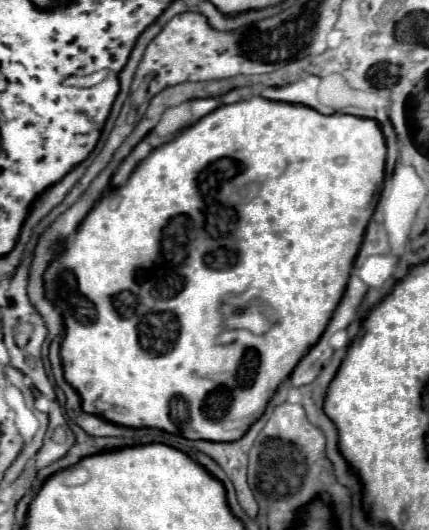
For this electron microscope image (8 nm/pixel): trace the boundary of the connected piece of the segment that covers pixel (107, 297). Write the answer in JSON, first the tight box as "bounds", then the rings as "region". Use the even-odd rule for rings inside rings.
{"bounds":[45,97,387,443],"region":[[[253,97],[253,99],[249,99],[249,101],[239,101],[239,103],[233,103],[233,105],[223,105],[223,107],[219,107],[219,109],[215,109],[215,111],[211,111],[211,113],[209,113],[209,115],[207,115],[207,117],[203,117],[203,119],[199,119],[199,121],[197,121],[197,123],[195,123],[195,125],[193,125],[193,127],[187,127],[187,129],[185,129],[185,131],[183,131],[183,133],[179,133],[179,135],[177,135],[177,137],[175,137],[175,139],[173,139],[173,141],[169,141],[169,143],[165,143],[165,145],[161,145],[161,147],[157,147],[157,149],[153,149],[153,151],[151,151],[151,155],[149,155],[149,157],[147,157],[147,159],[145,159],[145,161],[141,161],[141,163],[139,163],[139,165],[137,165],[137,169],[135,169],[135,171],[133,171],[133,173],[131,173],[131,177],[129,177],[129,179],[127,179],[127,183],[123,183],[123,185],[121,185],[121,187],[119,187],[119,189],[111,189],[111,195],[107,195],[107,197],[103,197],[103,199],[101,199],[101,201],[99,201],[99,203],[97,203],[97,205],[95,205],[95,207],[93,207],[93,209],[91,209],[91,211],[89,211],[89,213],[87,213],[87,217],[85,217],[85,219],[83,219],[83,223],[81,223],[81,225],[79,225],[79,229],[77,229],[77,233],[75,233],[75,239],[73,239],[73,243],[71,243],[71,245],[65,245],[65,247],[63,247],[63,251],[61,251],[61,255],[59,255],[59,257],[57,257],[57,259],[55,259],[55,261],[51,261],[51,263],[49,263],[49,267],[47,267],[47,271],[45,271],[45,291],[47,291],[47,297],[49,297],[49,299],[51,299],[51,301],[55,301],[55,305],[57,305],[57,307],[59,307],[59,309],[61,309],[61,313],[63,313],[63,321],[65,321],[65,337],[63,337],[63,343],[61,343],[61,361],[63,361],[63,371],[65,371],[65,379],[67,379],[67,383],[69,383],[69,385],[71,385],[71,387],[73,387],[73,389],[75,389],[75,391],[77,391],[77,393],[79,393],[79,397],[81,397],[81,409],[83,409],[83,411],[87,411],[87,413],[93,413],[93,415],[99,415],[99,417],[103,417],[103,419],[107,419],[107,421],[111,421],[111,423],[115,423],[115,425],[123,425],[123,427],[135,427],[135,429],[141,429],[141,427],[153,427],[153,429],[161,429],[161,431],[167,431],[167,433],[173,433],[173,435],[181,435],[181,437],[185,437],[185,439],[203,439],[203,441],[213,441],[213,443],[229,443],[229,441],[237,441],[237,439],[241,439],[241,437],[243,437],[243,435],[245,435],[245,433],[247,433],[247,429],[249,429],[249,427],[251,427],[251,425],[253,425],[253,423],[255,423],[255,421],[257,421],[257,419],[259,419],[259,417],[261,417],[261,415],[263,415],[263,411],[265,411],[265,407],[267,407],[267,403],[269,403],[269,399],[271,399],[271,397],[273,397],[273,393],[275,393],[275,391],[277,391],[277,387],[279,387],[279,385],[281,385],[281,381],[285,381],[285,379],[287,379],[287,377],[289,377],[289,373],[291,373],[291,371],[293,371],[293,367],[295,367],[295,365],[297,365],[297,363],[299,363],[299,361],[301,361],[301,357],[303,357],[303,355],[305,355],[305,353],[307,353],[307,351],[309,351],[309,349],[311,349],[311,347],[313,347],[313,345],[315,345],[315,343],[317,343],[317,341],[319,341],[319,337],[321,337],[321,335],[323,335],[323,331],[325,331],[325,327],[327,327],[327,323],[329,323],[329,319],[331,319],[331,315],[333,315],[333,311],[335,311],[335,307],[337,307],[337,305],[339,305],[339,301],[341,301],[341,297],[343,297],[343,291],[345,291],[345,287],[347,287],[347,279],[349,279],[349,271],[351,271],[351,267],[353,267],[353,261],[355,261],[355,257],[357,257],[357,251],[359,251],[359,247],[361,247],[361,241],[363,241],[363,233],[365,233],[365,227],[367,227],[367,223],[369,223],[369,219],[371,219],[371,215],[373,215],[373,209],[375,209],[375,201],[377,201],[377,193],[379,193],[379,187],[381,187],[381,183],[383,183],[383,169],[385,169],[385,153],[387,153],[387,149],[385,149],[385,139],[383,139],[383,133],[381,133],[381,129],[379,129],[379,125],[377,125],[377,121],[371,121],[371,119],[361,119],[361,117],[353,117],[353,115],[341,115],[341,113],[335,113],[335,115],[321,115],[321,113],[315,113],[315,109],[309,109],[309,107],[303,107],[303,105],[287,105],[287,103],[283,103],[283,105],[279,105],[279,103],[277,103],[277,101],[267,101],[267,99],[263,99],[263,97]],[[229,301],[249,301],[249,303],[243,303],[243,305],[231,305],[231,303],[229,303]],[[217,307],[219,307],[219,315],[221,315],[221,327],[223,327],[223,329],[225,329],[225,331],[235,331],[235,329],[245,329],[245,331],[249,331],[249,333],[221,333],[221,329],[219,329],[219,315],[217,315]]]}

